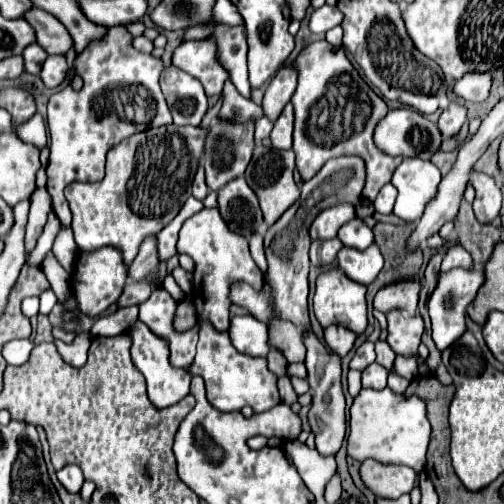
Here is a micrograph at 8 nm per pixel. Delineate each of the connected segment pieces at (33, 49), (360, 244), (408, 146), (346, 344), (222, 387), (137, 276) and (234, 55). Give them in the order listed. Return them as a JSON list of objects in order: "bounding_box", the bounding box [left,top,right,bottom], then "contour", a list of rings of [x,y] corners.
[{"bounding_box":[22,43,48,75],"contour":[[[32,43],[32,45],[28,45],[28,49],[24,49],[22,57],[24,57],[24,69],[30,75],[40,75],[48,53],[44,53],[44,49],[38,43]]]},{"bounding_box":[338,219,374,251],"contour":[[[360,219],[348,221],[348,223],[340,229],[338,239],[340,239],[346,247],[354,247],[354,249],[360,249],[360,251],[364,251],[366,247],[370,247],[370,245],[374,243],[372,229],[366,227]]]},{"bounding_box":[374,107,442,159],"contour":[[[408,107],[390,109],[374,129],[374,145],[386,155],[430,159],[438,151],[440,141],[442,141],[442,135],[440,135],[438,127],[432,121],[428,121],[424,115],[420,115]]]},{"bounding_box":[324,325,356,357],"contour":[[[330,325],[328,329],[324,329],[324,339],[328,343],[328,347],[338,355],[338,357],[346,357],[348,351],[354,347],[356,335],[346,329],[346,327],[338,327],[338,325]]]},{"bounding_box":[190,325,280,413],"contour":[[[202,325],[196,359],[190,365],[190,375],[200,375],[206,383],[206,397],[212,407],[218,411],[240,411],[244,405],[250,405],[254,413],[268,411],[280,403],[278,395],[278,377],[268,369],[266,359],[248,357],[238,353],[226,333],[216,333],[212,325]]]},{"bounding_box":[128,237,158,281],"contour":[[[148,237],[148,239],[140,245],[140,251],[138,251],[136,259],[134,259],[132,265],[128,267],[128,277],[134,279],[134,281],[142,281],[142,279],[146,279],[156,267],[158,267],[156,237]]]},{"bounding_box":[214,27,252,99],"contour":[[[216,27],[214,35],[220,41],[220,61],[230,73],[230,81],[238,89],[238,93],[246,99],[252,99],[252,89],[248,83],[248,69],[246,69],[246,35],[244,27]]]}]

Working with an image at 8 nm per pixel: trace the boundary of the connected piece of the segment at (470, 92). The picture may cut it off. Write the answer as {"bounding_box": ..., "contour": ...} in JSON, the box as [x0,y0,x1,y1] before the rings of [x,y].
{"bounding_box":[454,67,496,103],"contour":[[[496,67],[486,73],[480,73],[480,71],[466,73],[454,85],[456,97],[460,97],[464,103],[484,103],[490,95],[494,73],[496,73]]]}

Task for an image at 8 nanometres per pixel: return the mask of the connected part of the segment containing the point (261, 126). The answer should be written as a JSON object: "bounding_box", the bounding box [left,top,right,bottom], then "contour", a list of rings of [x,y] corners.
{"bounding_box":[256,117,272,143],"contour":[[[262,117],[258,123],[256,123],[256,143],[262,143],[264,139],[270,137],[270,131],[272,131],[272,121],[268,121],[268,117]]]}

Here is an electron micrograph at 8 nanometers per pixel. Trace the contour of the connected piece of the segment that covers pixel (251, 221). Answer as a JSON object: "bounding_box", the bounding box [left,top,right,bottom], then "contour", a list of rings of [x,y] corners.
{"bounding_box":[218,177,264,239],"contour":[[[238,177],[218,191],[218,211],[226,225],[244,235],[246,239],[254,231],[264,231],[264,221],[254,191],[248,187],[244,177]]]}

